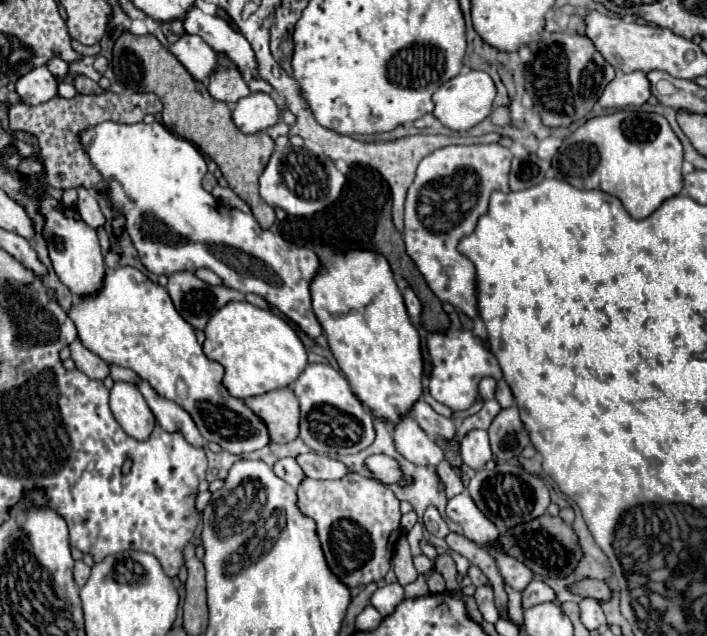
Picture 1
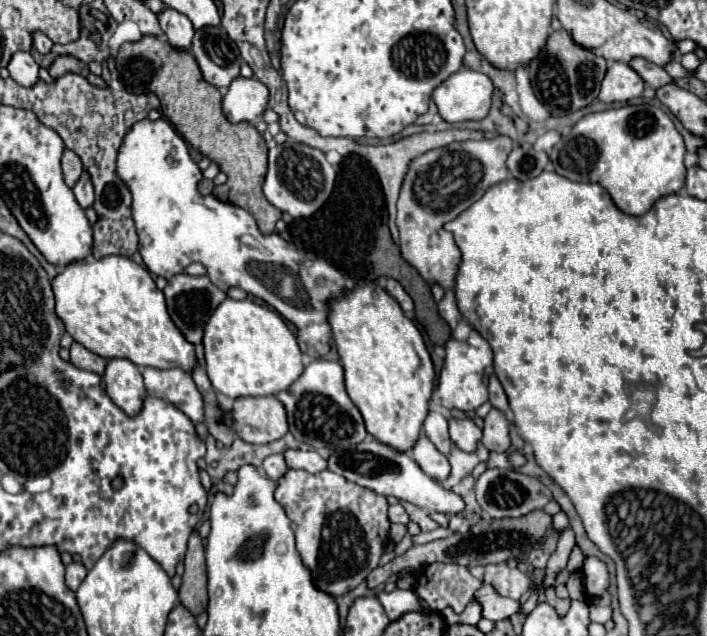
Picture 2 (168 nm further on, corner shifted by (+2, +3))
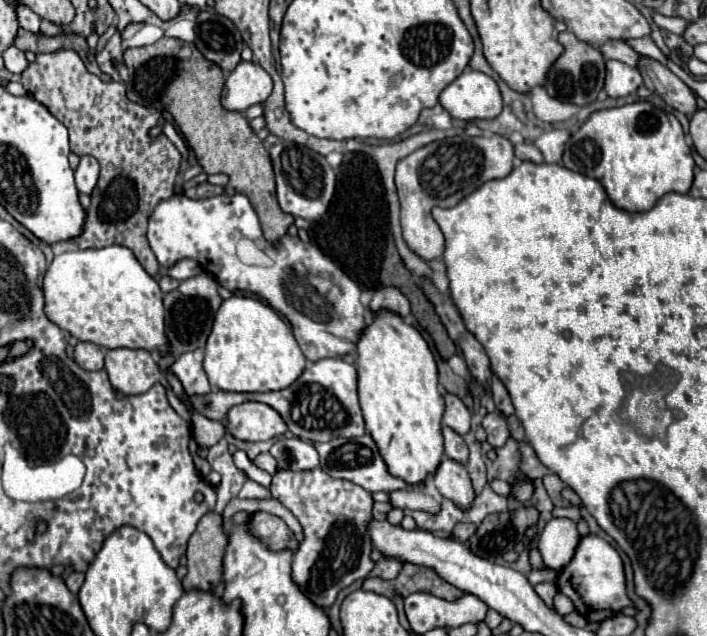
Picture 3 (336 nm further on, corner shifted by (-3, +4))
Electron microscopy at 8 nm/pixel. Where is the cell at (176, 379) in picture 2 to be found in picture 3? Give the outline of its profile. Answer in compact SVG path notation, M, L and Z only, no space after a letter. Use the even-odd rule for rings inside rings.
M203 350L185 352L167 368L167 372L175 374L181 380L187 396L195 396L195 394L205 396L211 392L209 380L203 372Z

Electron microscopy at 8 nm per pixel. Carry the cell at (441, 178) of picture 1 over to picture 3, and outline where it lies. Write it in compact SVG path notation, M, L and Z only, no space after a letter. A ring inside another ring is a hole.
M499 134L489 138L479 136L453 136L439 142L431 142L419 152L403 158L397 164L397 192L401 202L401 228L407 246L423 260L441 258L445 252L445 238L437 222L431 216L431 208L453 208L473 190L489 180L503 178L513 170L513 144Z

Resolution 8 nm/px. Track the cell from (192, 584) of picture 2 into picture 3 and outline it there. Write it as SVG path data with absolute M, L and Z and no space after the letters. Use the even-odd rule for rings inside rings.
M215 512L205 514L187 546L187 576L183 578L185 592L209 592L221 582L221 558L227 546L227 536L221 530L223 518Z

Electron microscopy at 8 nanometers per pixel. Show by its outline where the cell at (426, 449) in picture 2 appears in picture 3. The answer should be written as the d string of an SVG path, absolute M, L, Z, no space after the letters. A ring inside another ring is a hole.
M447 456L441 458L437 470L433 472L433 482L445 498L453 500L461 508L467 508L475 498L465 466Z

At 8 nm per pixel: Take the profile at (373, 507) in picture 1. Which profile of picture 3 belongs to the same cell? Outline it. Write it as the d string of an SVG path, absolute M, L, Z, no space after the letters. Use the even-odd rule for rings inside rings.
M321 468L293 472L279 470L269 486L271 496L279 500L303 526L303 542L293 558L293 580L319 606L329 608L337 594L355 580L365 580L373 570L373 540L369 524L373 522L373 496L349 480L331 478Z

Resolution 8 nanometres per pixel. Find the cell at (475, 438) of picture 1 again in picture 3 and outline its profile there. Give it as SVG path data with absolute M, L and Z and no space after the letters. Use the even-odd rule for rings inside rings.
M453 394L445 396L445 414L443 424L453 428L459 436L465 436L471 430L471 416L467 406Z

